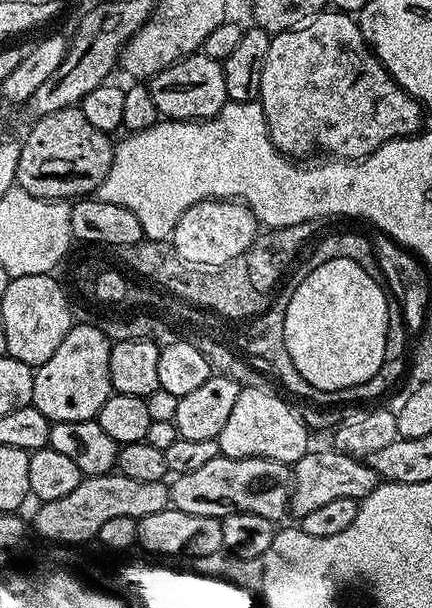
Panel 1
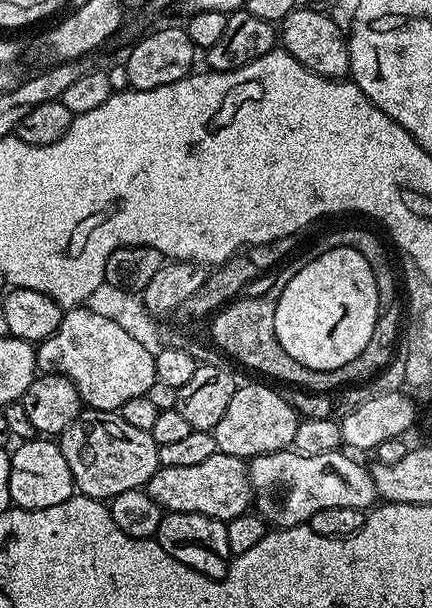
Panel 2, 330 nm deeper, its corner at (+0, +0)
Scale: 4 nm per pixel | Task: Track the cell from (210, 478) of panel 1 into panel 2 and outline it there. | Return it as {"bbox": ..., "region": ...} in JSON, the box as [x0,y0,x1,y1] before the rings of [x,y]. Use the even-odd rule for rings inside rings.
{"bbox":[247,450,378,528],"region":[[[285,450],[251,457],[247,466],[255,511],[276,528],[295,528],[307,525],[309,518],[318,514],[318,510],[327,510],[330,506],[371,509],[378,500],[372,473],[347,454],[352,455],[347,451],[337,450],[303,456]]]}

